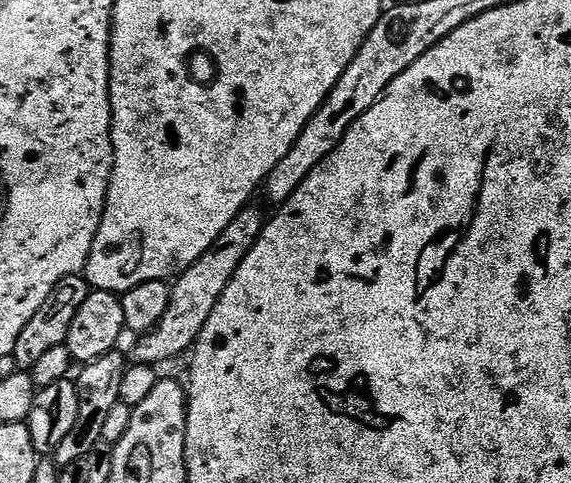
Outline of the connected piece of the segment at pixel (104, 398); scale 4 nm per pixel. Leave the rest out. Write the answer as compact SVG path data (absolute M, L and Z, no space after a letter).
M119 349L110 351L103 357L97 357L97 361L89 361L78 368L79 376L77 376L77 371L73 382L79 398L79 412L73 429L69 429L69 437L65 437L65 441L61 441L61 445L57 445L55 450L53 459L59 467L69 465L78 459L84 459L89 449L93 449L93 445L97 445L97 441L103 439L101 429L105 425L109 409L113 409L113 405L119 403L121 381L125 378L129 366L128 356L124 352L123 356L121 352L122 350Z

